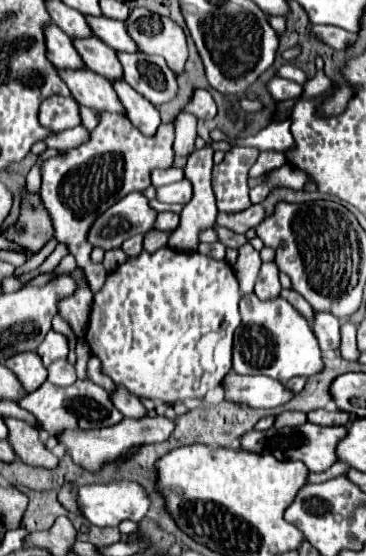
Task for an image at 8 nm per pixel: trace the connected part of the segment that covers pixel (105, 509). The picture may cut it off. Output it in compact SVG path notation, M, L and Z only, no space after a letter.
M117 480L107 484L93 484L93 486L79 486L79 504L83 508L85 518L95 526L119 526L123 520L141 522L147 516L151 506L147 490L131 480Z

